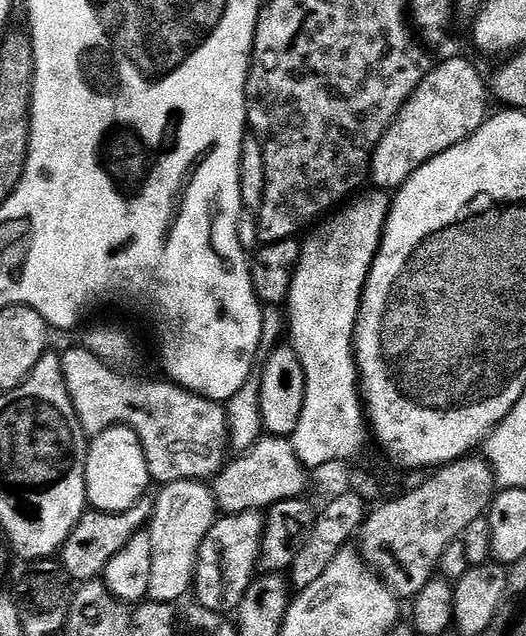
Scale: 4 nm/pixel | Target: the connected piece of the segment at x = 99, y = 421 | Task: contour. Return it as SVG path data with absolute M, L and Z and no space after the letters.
M83 346L60 353L67 394L75 406L79 426L86 437L103 434L103 430L124 426L135 430L149 463L149 474L158 485L176 480L208 481L216 477L227 463L229 414L224 403L208 400L198 392L188 392L168 379L132 380L124 371L112 368Z

